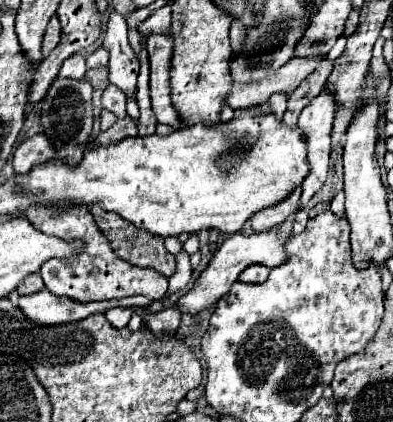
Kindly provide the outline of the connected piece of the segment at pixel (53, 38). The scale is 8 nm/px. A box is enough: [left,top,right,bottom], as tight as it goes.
[41,16,61,56]

